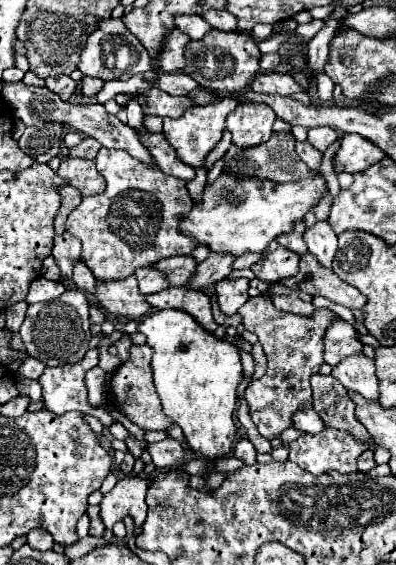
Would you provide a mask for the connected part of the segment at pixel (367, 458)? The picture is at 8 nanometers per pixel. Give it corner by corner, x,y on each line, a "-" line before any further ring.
367,449
365,453
361,453
359,455
359,461
357,461
357,469
361,471
361,473
369,473
371,469
375,469
377,467
377,463
375,463
375,459
373,459
373,451
371,449

